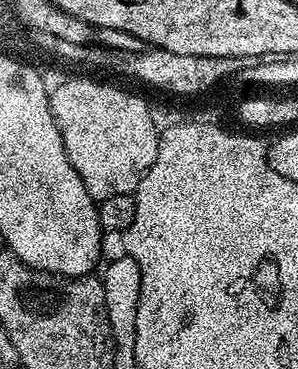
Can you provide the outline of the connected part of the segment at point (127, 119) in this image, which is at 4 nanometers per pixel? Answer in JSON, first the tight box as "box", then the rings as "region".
{"box":[50,76,161,202],"region":[[[76,76],[73,80],[64,80],[50,92],[52,117],[56,119],[58,130],[62,134],[62,142],[66,146],[66,154],[84,179],[84,185],[92,199],[99,202],[112,195],[135,193],[142,182],[144,172],[154,166],[154,158],[158,158],[161,129],[156,128],[156,120],[148,109],[148,104],[140,96],[127,92],[124,88],[115,88],[112,84],[99,84],[96,80],[83,80]]]}

